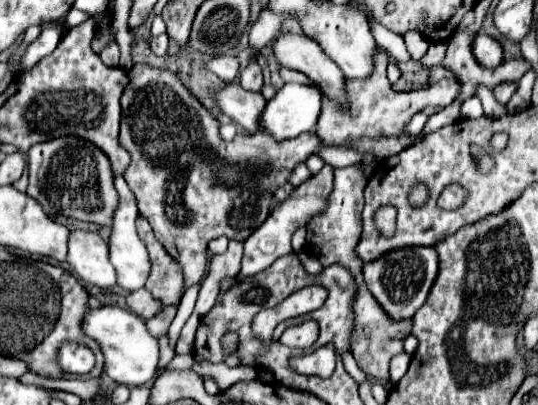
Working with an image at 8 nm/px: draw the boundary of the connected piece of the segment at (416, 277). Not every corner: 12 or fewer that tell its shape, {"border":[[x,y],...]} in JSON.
{"border":[[432,247],[390,251],[364,265],[390,319],[410,319],[438,273]]}

